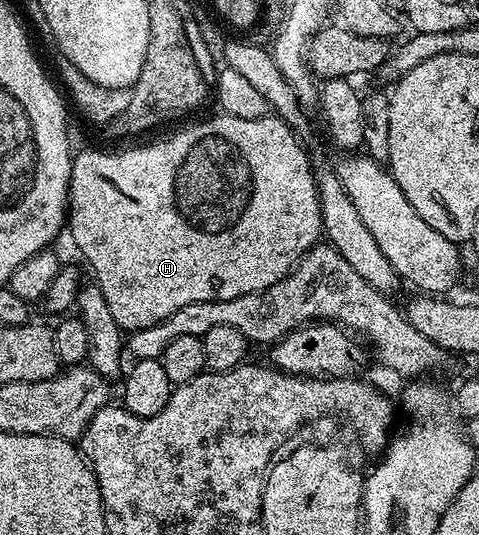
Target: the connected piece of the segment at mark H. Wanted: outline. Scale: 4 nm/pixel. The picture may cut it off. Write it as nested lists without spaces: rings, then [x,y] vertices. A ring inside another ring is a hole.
[[[219,114],[220,116],[212,116],[209,120],[204,120],[201,124],[192,124],[189,128],[184,128],[181,132],[176,132],[173,136],[168,136],[165,140],[156,140],[153,144],[144,144],[141,148],[124,148],[121,152],[79,152],[77,151],[72,158],[72,173],[70,174],[70,182],[68,183],[68,211],[66,216],[66,224],[70,229],[72,227],[72,240],[76,243],[78,251],[84,255],[86,263],[92,267],[94,275],[94,283],[102,290],[102,298],[106,298],[106,303],[110,306],[110,314],[114,314],[114,322],[118,322],[118,326],[124,329],[125,333],[131,334],[154,326],[158,322],[162,322],[166,318],[170,318],[170,314],[174,314],[178,310],[182,310],[182,306],[190,306],[194,302],[206,302],[207,300],[233,300],[239,296],[245,296],[251,292],[261,292],[270,286],[274,286],[274,282],[284,279],[293,268],[296,267],[301,256],[309,252],[310,249],[321,239],[324,231],[324,223],[322,222],[322,214],[320,213],[320,189],[316,187],[316,172],[312,164],[308,161],[308,152],[300,145],[297,133],[290,127],[285,120],[281,120],[275,114],[269,114],[262,118],[234,118],[227,114]]]

